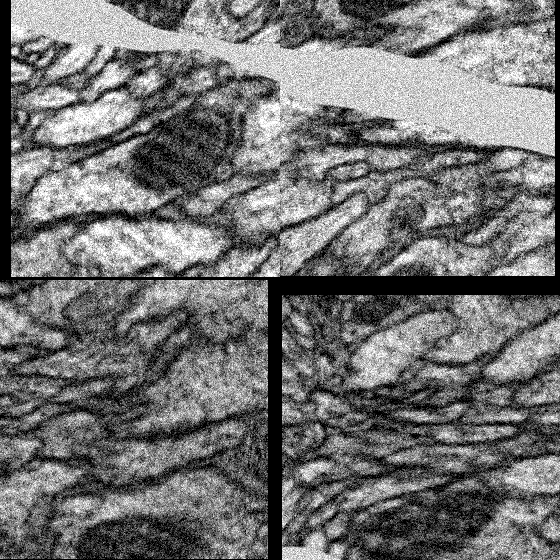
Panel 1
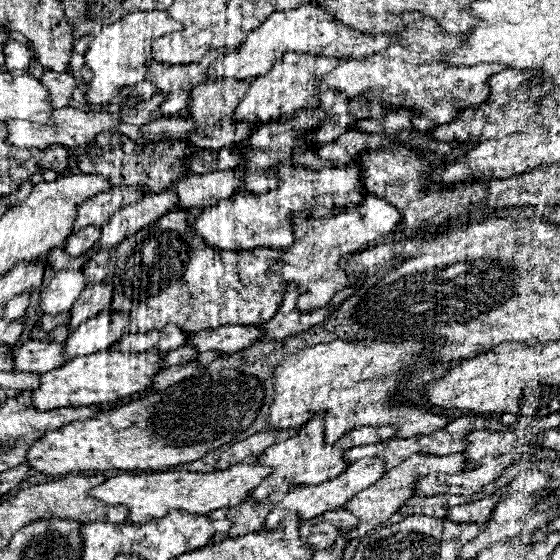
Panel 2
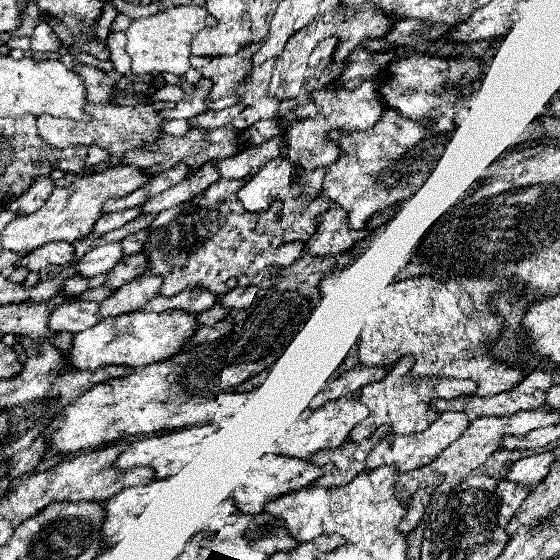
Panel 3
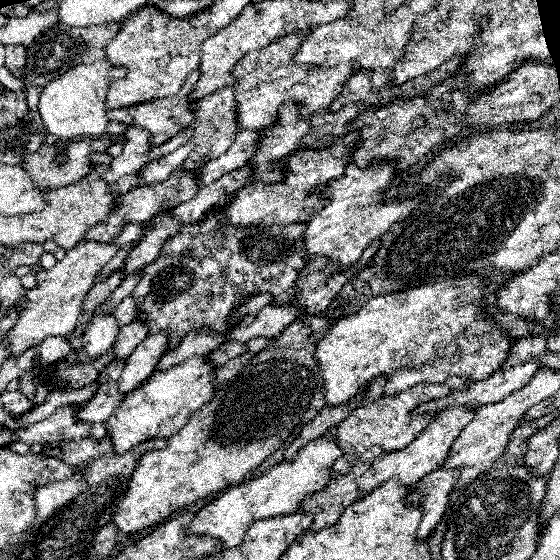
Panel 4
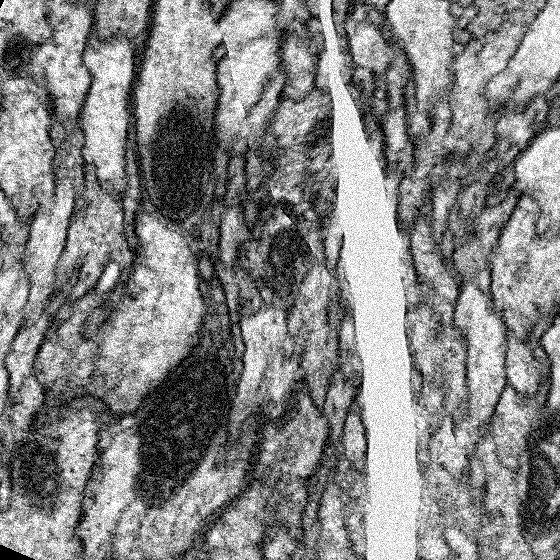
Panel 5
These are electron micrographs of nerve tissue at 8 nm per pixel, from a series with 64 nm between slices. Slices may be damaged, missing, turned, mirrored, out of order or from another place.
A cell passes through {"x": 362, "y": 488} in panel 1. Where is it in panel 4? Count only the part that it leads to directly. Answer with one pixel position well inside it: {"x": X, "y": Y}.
{"x": 163, "y": 227}

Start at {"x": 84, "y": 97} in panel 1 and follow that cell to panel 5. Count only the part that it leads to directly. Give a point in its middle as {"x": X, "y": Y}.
{"x": 300, "y": 66}

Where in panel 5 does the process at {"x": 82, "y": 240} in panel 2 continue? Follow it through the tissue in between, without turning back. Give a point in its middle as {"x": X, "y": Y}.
{"x": 395, "y": 79}

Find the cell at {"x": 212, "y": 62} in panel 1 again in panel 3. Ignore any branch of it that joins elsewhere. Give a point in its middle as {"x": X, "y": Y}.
{"x": 212, "y": 240}

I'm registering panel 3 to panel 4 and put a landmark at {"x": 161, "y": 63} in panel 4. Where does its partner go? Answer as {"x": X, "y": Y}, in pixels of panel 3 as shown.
{"x": 249, "y": 16}

